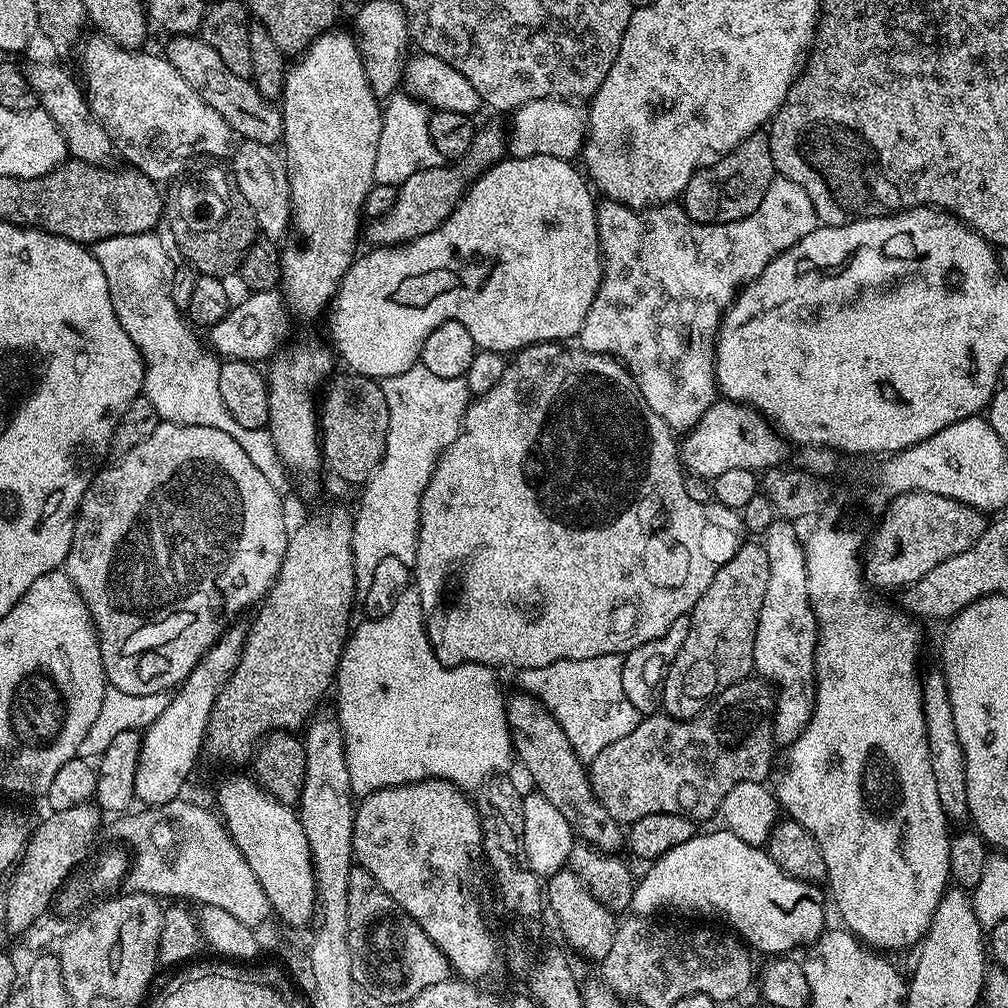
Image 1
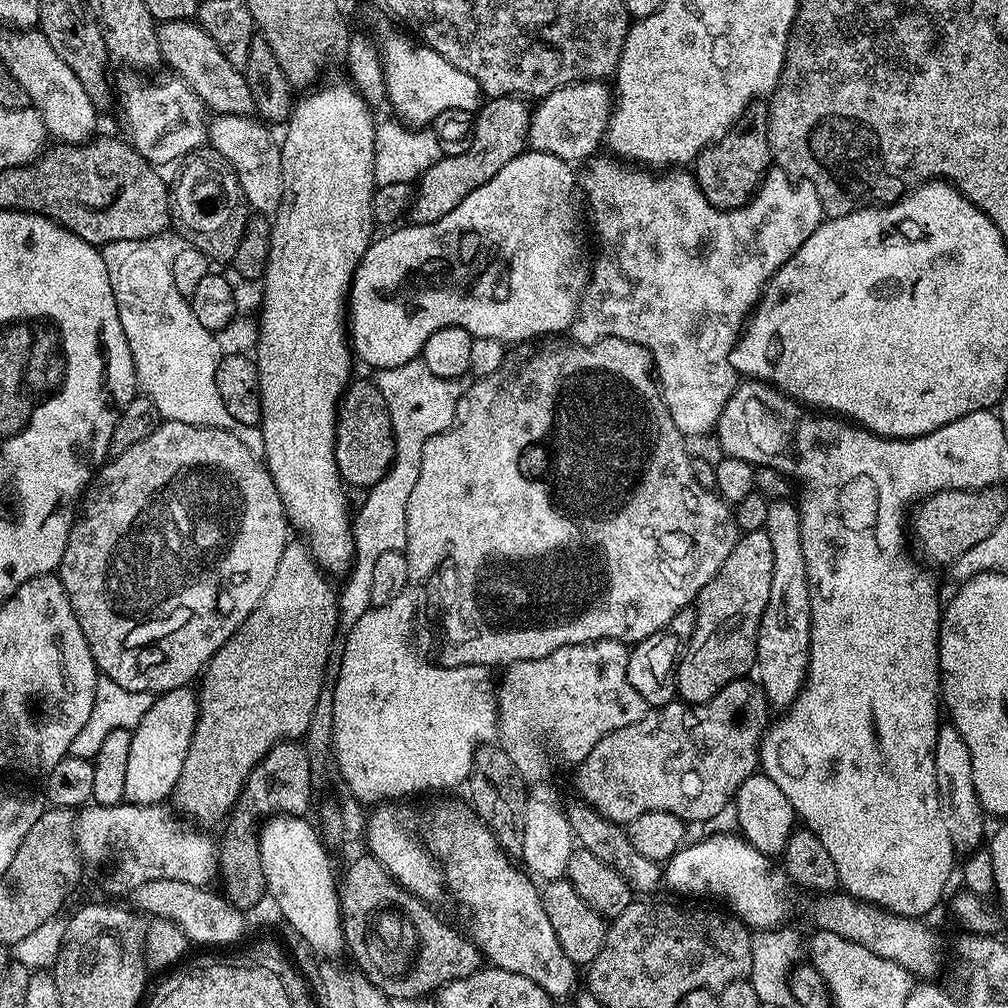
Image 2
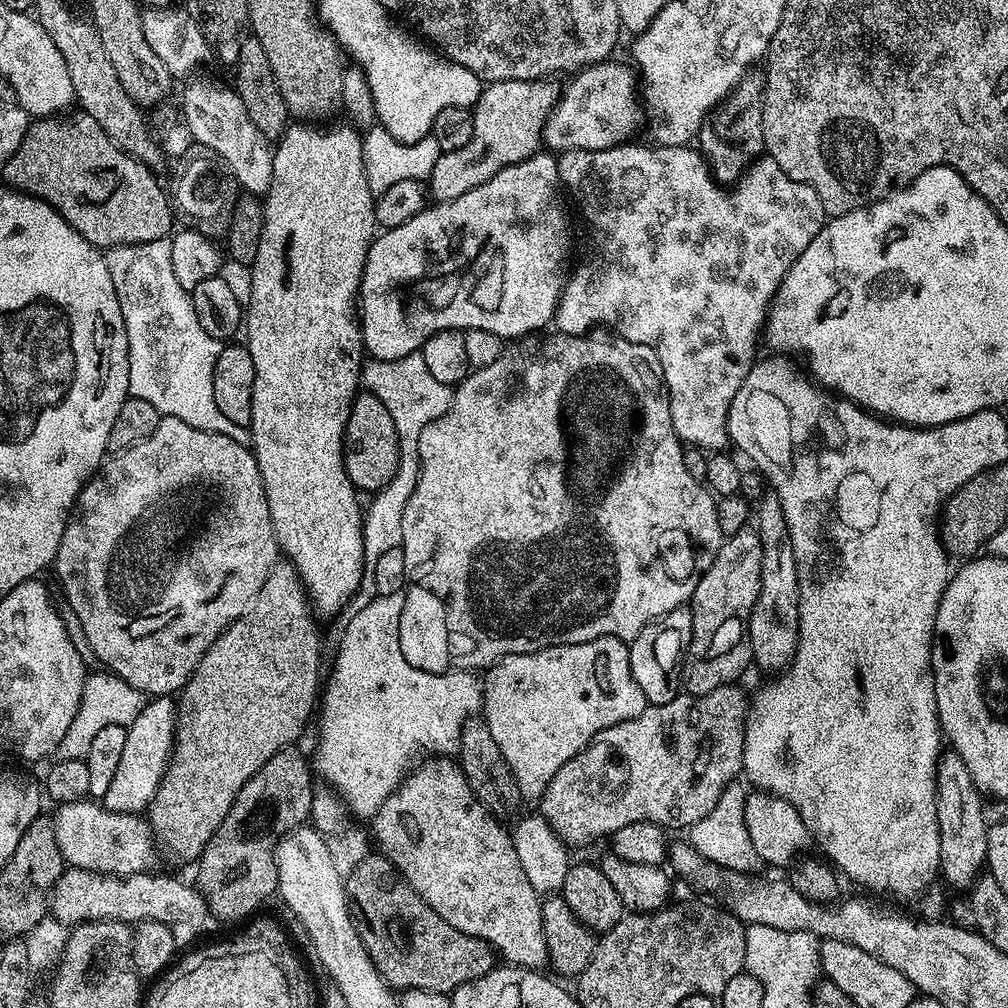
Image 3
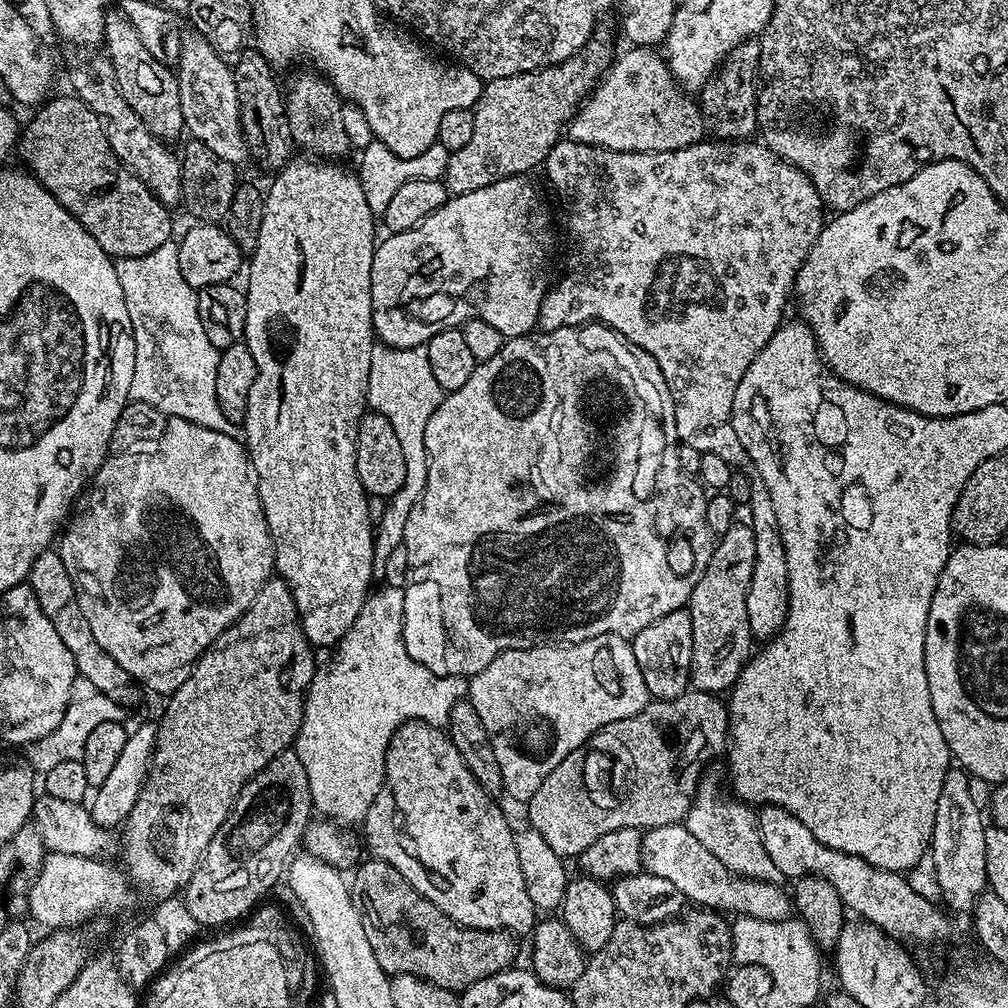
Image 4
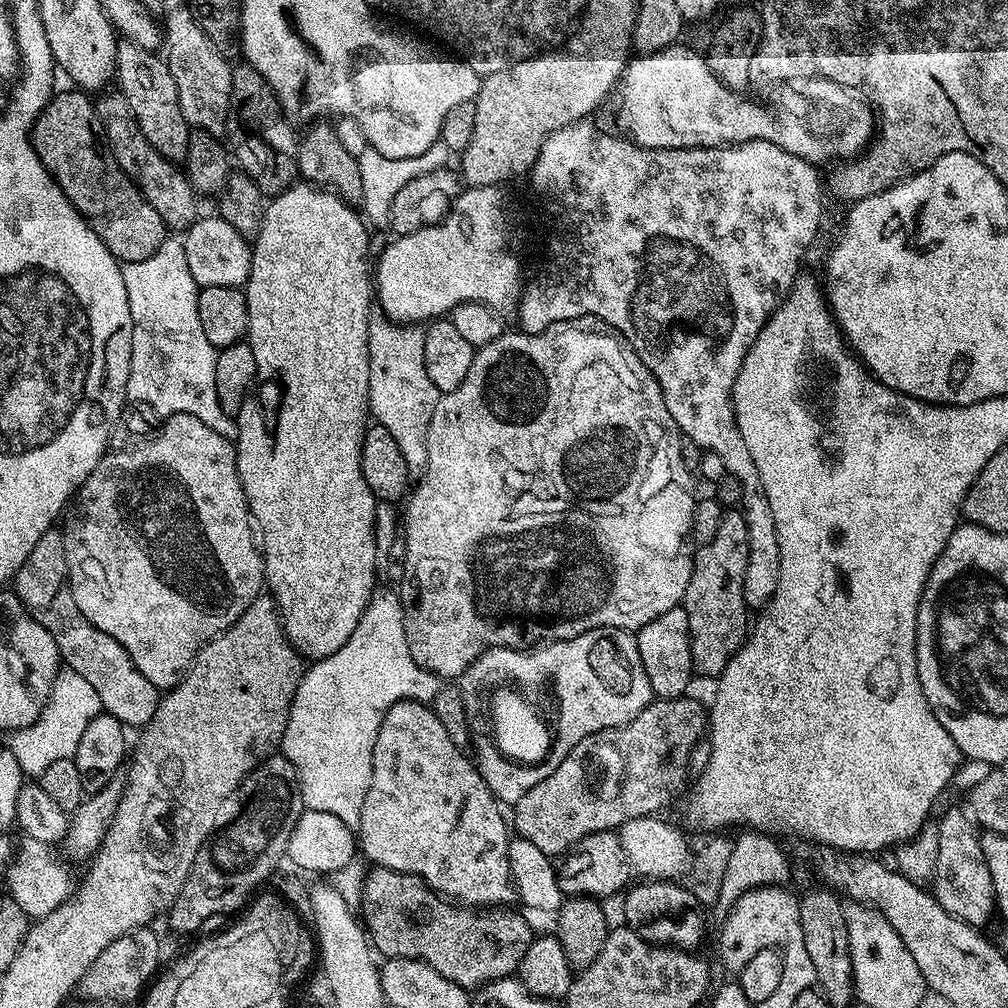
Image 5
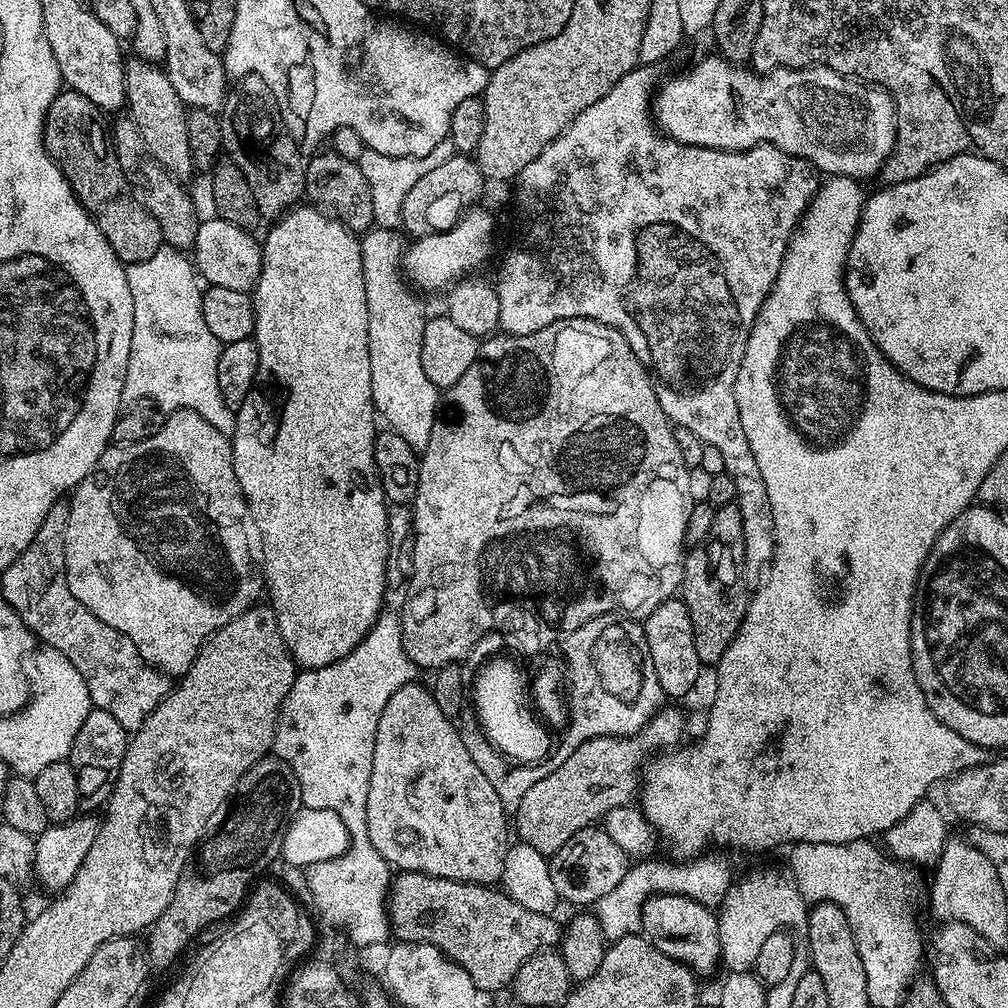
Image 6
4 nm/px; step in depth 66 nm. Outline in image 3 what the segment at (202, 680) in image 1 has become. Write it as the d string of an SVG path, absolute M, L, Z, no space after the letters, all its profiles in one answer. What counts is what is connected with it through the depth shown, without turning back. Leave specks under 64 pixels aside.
M158 696L145 703L142 714L128 725L126 747L118 762L118 771L110 782L110 790L102 798L105 808L112 812L143 813L150 806L158 786L168 771L168 762L176 745L176 710L178 704L172 696Z

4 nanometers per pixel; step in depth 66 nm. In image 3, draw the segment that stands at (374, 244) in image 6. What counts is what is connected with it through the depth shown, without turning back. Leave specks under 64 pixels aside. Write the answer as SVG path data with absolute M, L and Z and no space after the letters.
M411 352L406 358L397 360L369 359L362 369L362 384L367 391L373 392L390 410L390 418L394 418L394 430L398 430L400 443L400 461L394 478L385 488L371 497L372 505L363 509L364 517L364 571L371 574L374 566L378 566L378 558L386 554L386 550L401 547L404 542L402 534L402 513L406 511L406 502L410 502L410 494L414 494L414 486L420 477L420 451L418 438L422 438L422 430L430 426L439 416L445 416L452 405L453 389L447 384L440 384L430 369L426 367L420 352Z

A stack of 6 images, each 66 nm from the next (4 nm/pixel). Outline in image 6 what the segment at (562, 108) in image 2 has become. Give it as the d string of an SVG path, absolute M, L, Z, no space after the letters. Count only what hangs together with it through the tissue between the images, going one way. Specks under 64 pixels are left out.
M711 54L705 60L697 62L693 68L688 68L685 72L677 74L673 80L668 80L659 85L654 96L654 123L672 140L677 140L679 144L693 144L699 148L713 148L723 152L747 152L750 148L757 146L771 146L781 148L788 156L801 156L802 159L811 163L817 173L827 174L829 177L850 176L853 178L865 178L881 171L887 164L890 154L896 148L896 103L892 101L892 95L885 88L873 86L868 82L861 82L851 76L843 76L840 72L835 72L829 68L813 66L811 68L774 68L761 74L748 66L737 66L719 55Z

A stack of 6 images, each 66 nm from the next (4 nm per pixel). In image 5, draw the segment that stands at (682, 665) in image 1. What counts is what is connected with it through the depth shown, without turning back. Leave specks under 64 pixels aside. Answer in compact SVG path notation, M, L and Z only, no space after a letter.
M728 510L723 513L720 525L713 540L708 544L699 545L692 561L690 586L686 586L686 594L682 607L686 610L688 633L692 636L692 666L697 673L711 678L719 678L722 670L726 670L726 662L734 658L736 651L744 645L750 631L750 609L744 601L742 586L748 561L748 535L743 511Z

